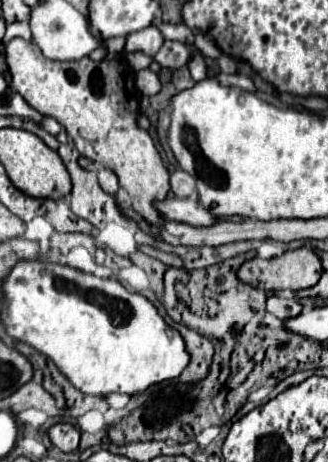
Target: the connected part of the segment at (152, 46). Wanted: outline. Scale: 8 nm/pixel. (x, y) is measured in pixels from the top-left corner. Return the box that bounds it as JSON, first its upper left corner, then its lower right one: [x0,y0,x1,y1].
[125,27,163,57]

